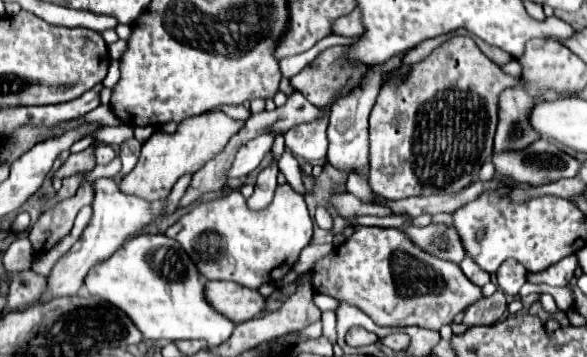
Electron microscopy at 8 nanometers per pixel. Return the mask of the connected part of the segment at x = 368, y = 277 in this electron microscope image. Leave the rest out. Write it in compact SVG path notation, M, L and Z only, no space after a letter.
M356 226L352 238L320 258L304 276L308 276L314 292L332 296L346 304L354 304L356 308L366 312L378 326L420 326L440 330L444 324L450 324L458 312L466 310L470 304L482 298L482 290L464 276L458 264L430 256L428 252L412 244L408 236L398 228Z

